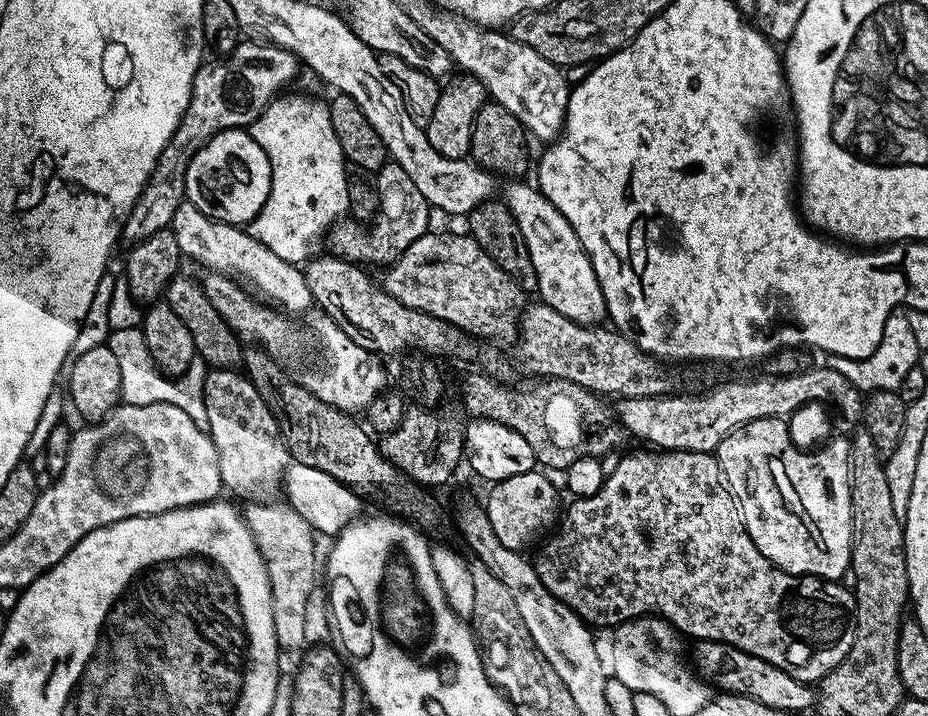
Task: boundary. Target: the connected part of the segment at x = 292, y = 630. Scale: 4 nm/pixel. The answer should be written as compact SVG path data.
M252 502L243 509L242 515L266 562L272 591L274 634L281 649L303 649L304 635L308 632L308 595L316 584L314 531L287 502Z

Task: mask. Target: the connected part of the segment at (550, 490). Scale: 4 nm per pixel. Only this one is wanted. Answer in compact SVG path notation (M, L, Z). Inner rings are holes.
M543 471L516 474L512 478L497 481L491 488L488 500L486 499L488 518L494 534L498 535L498 540L507 549L521 551L543 529L549 531L555 525L559 509L556 498L558 490L550 485Z

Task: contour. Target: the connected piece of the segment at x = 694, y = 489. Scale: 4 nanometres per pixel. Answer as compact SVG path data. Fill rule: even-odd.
M644 451L648 452L632 452L629 456L621 455L614 474L604 478L604 484L596 494L573 499L573 504L568 509L563 509L558 527L548 536L553 535L549 538L548 545L537 556L534 556L536 573L542 586L546 586L546 590L550 590L550 594L554 594L554 598L558 598L563 604L573 608L585 624L595 626L597 629L600 627L612 630L617 624L623 624L625 620L634 620L638 616L651 614L667 620L677 632L685 637L693 636L693 641L719 640L721 644L729 644L738 650L746 650L746 654L754 654L758 658L786 670L795 680L805 682L823 680L824 675L837 668L842 662L842 658L846 658L850 646L854 646L856 598L853 589L851 587L843 588L843 583L835 580L821 580L819 576L795 576L789 572L783 572L777 564L769 562L762 554L762 550L758 550L758 546L754 546L744 525L740 505L737 504L732 489L724 479L724 471L720 469L720 464L713 453Z

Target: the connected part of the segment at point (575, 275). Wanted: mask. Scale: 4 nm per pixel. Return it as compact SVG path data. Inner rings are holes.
M514 180L502 195L504 203L514 214L519 230L526 239L527 250L530 252L538 278L537 293L541 303L551 309L578 322L579 325L595 327L601 325L608 316L605 295L602 294L601 283L594 273L593 264L581 244L581 240L574 233L566 218L553 204L545 198L539 189L531 183Z

